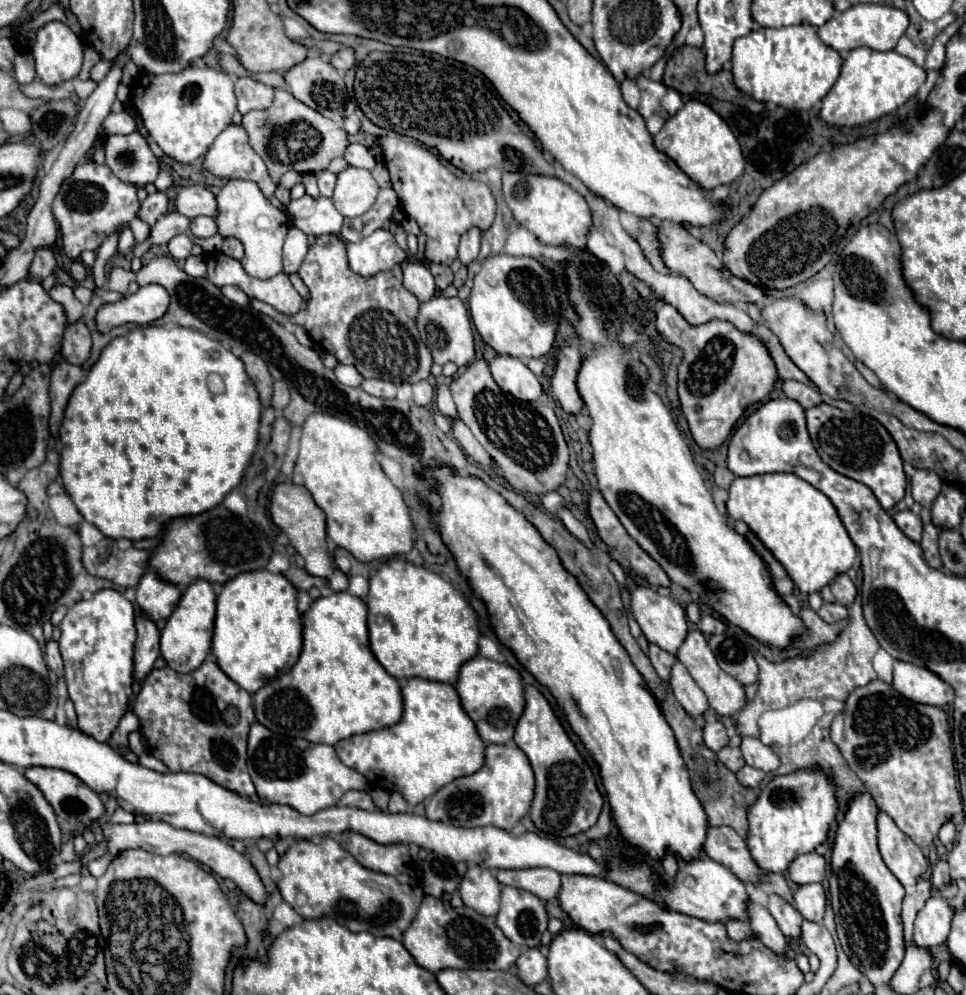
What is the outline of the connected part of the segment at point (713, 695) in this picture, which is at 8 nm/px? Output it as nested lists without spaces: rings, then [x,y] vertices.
[[[688,630],[686,640],[682,642],[682,646],[676,652],[676,658],[686,666],[686,670],[690,672],[690,676],[704,690],[710,708],[714,708],[720,716],[734,716],[734,714],[738,714],[738,708],[742,708],[742,704],[746,702],[744,686],[738,684],[738,680],[734,680],[734,676],[726,674],[718,666],[716,656],[712,654],[712,650],[710,650],[710,646],[708,646],[708,642],[706,642],[706,638],[704,638],[704,634],[700,630]]]

